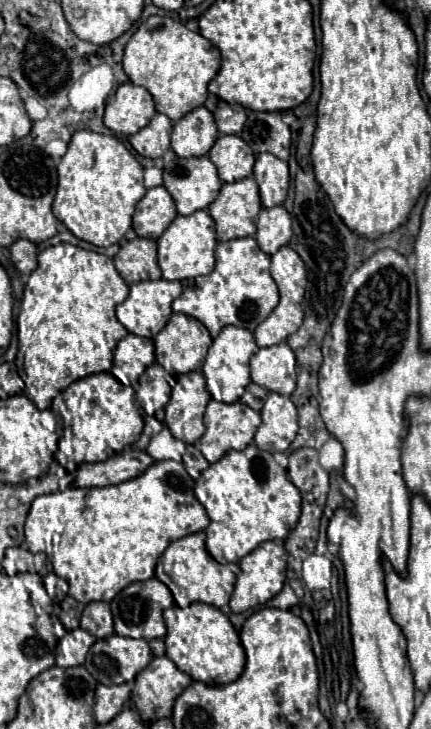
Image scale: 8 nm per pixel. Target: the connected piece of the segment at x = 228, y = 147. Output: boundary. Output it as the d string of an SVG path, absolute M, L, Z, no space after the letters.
M220 135L214 147L210 149L208 159L216 165L220 179L226 183L234 183L238 179L252 175L254 153L238 135L234 137Z

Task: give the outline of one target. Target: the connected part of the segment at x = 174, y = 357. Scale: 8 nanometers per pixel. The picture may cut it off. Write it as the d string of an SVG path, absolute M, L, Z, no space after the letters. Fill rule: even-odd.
M172 313L166 327L154 339L156 363L170 375L198 371L210 345L212 337L198 319L184 313Z

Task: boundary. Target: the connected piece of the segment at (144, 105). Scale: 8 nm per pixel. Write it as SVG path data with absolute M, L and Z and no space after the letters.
M124 83L116 89L114 99L108 101L104 125L122 135L138 133L156 115L152 95L134 83Z

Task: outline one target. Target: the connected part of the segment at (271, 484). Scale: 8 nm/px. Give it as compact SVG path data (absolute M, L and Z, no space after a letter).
M250 443L242 451L228 451L220 461L210 465L206 473L202 473L202 477L196 479L194 495L204 505L210 517L210 525L206 527L206 549L220 564L238 563L244 555L252 553L262 541L286 539L286 535L298 523L300 509L302 509L300 491L288 479L286 469L282 469L274 461L272 453L258 449L256 443Z

